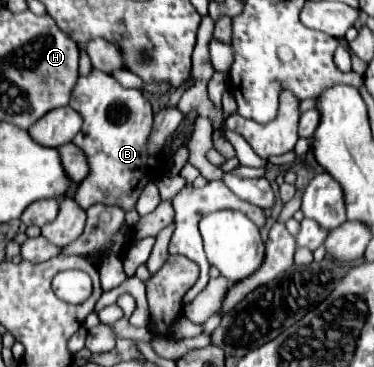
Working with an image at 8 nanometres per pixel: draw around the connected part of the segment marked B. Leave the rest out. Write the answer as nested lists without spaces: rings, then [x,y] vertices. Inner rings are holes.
[[[92,70],[90,76],[80,76],[72,90],[70,106],[82,116],[84,124],[74,136],[74,144],[84,150],[88,158],[88,178],[84,178],[74,194],[82,208],[94,204],[116,204],[124,212],[136,208],[148,176],[160,178],[164,174],[164,154],[148,152],[148,136],[152,134],[152,106],[150,100],[136,88],[120,86],[110,74]],[[162,162],[162,170],[160,170]]]

